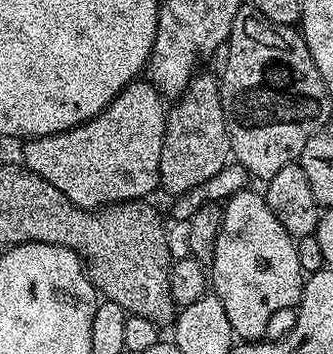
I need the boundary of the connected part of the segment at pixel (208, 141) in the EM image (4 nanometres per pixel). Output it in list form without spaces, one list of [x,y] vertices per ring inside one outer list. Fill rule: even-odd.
[[[203,72],[193,76],[187,90],[173,103],[177,104],[167,109],[168,129],[162,144],[159,187],[165,188],[172,198],[207,184],[233,159],[226,118],[222,114],[220,81],[215,75]]]

